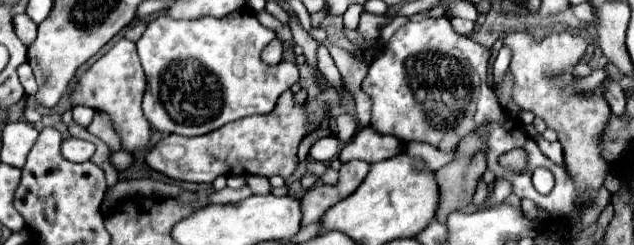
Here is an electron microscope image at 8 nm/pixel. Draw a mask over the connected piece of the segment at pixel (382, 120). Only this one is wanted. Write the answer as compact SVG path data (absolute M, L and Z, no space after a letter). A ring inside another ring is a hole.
M447 18L407 22L391 36L375 62L371 62L369 74L363 80L363 92L373 100L371 126L377 132L391 134L403 142L429 142L441 150L453 150L463 136L489 122L487 168L493 170L497 178L507 178L513 184L513 194L531 198L537 206L549 210L555 222L565 220L575 204L575 190L569 186L569 176L563 166L557 166L539 150L517 118L505 118L493 88L487 84L489 58L489 48L467 36L455 34ZM513 148L523 148L529 156L529 166L523 172L499 164L499 158ZM537 166L545 166L555 174L555 188L547 196L541 196L531 184L531 174Z

